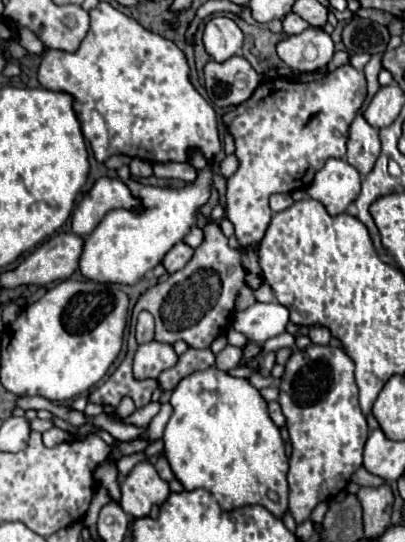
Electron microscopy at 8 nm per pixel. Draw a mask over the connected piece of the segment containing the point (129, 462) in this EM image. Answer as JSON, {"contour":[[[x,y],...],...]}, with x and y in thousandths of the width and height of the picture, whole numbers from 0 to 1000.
{"contour":[[[353,836],[326,838],[316,843],[306,841],[294,849],[281,849],[277,845],[277,839],[272,839],[272,847],[286,854],[289,863],[294,865],[294,873],[306,878],[314,876],[333,858],[363,849],[360,841]]]}

